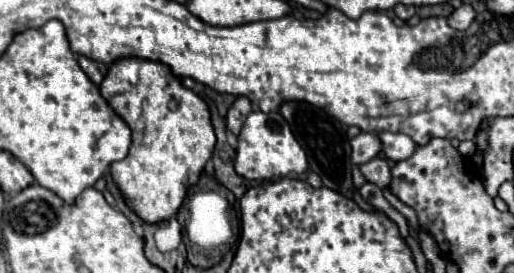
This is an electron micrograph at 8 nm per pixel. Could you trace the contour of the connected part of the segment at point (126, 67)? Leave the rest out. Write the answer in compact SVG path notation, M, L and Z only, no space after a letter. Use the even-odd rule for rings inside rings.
M140 57L114 61L100 83L100 93L132 129L128 155L110 165L116 185L146 223L174 217L188 187L198 181L206 161L212 157L216 143L206 101L186 89L164 63Z

